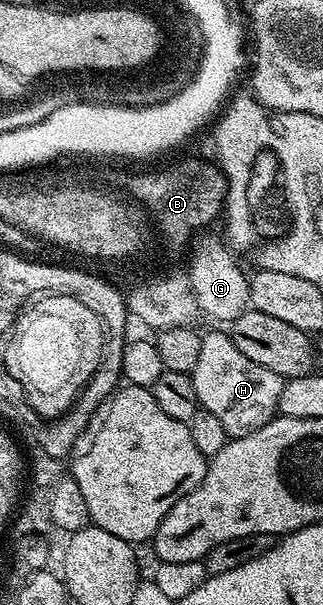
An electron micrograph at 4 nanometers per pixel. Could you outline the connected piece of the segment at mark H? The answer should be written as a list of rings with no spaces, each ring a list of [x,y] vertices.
[[[225,331],[202,336],[200,358],[196,360],[192,375],[199,405],[220,421],[227,437],[260,430],[260,426],[274,419],[278,411],[283,377],[272,374],[272,370],[264,370],[264,366],[260,366],[260,362],[252,362],[252,358],[244,358]]]

